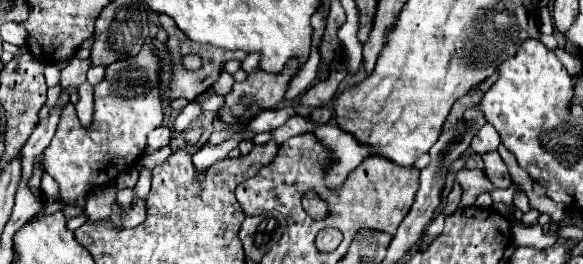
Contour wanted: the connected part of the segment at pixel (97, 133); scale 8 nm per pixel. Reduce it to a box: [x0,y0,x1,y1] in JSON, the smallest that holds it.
[43,38,163,204]

